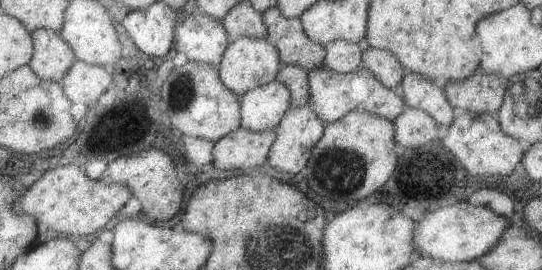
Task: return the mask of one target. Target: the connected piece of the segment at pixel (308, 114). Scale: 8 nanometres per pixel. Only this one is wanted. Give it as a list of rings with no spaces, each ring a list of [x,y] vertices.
[[[311,103],[292,107],[278,126],[278,137],[269,157],[270,165],[281,171],[301,173],[311,160],[313,149],[323,140],[326,125]]]

